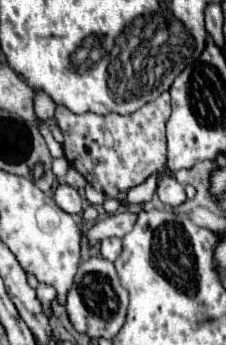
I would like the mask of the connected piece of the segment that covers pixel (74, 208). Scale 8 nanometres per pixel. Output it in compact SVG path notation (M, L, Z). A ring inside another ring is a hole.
M60 184L54 192L54 200L68 214L82 214L82 198L74 188Z

